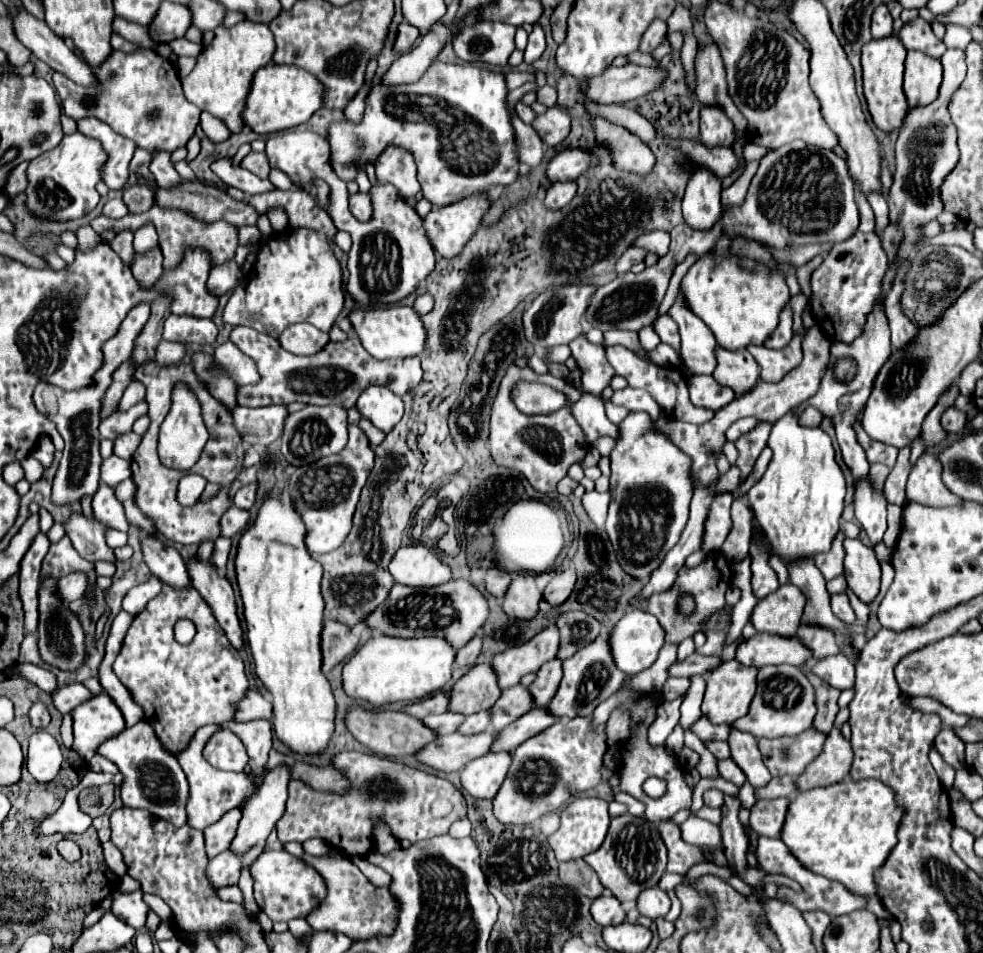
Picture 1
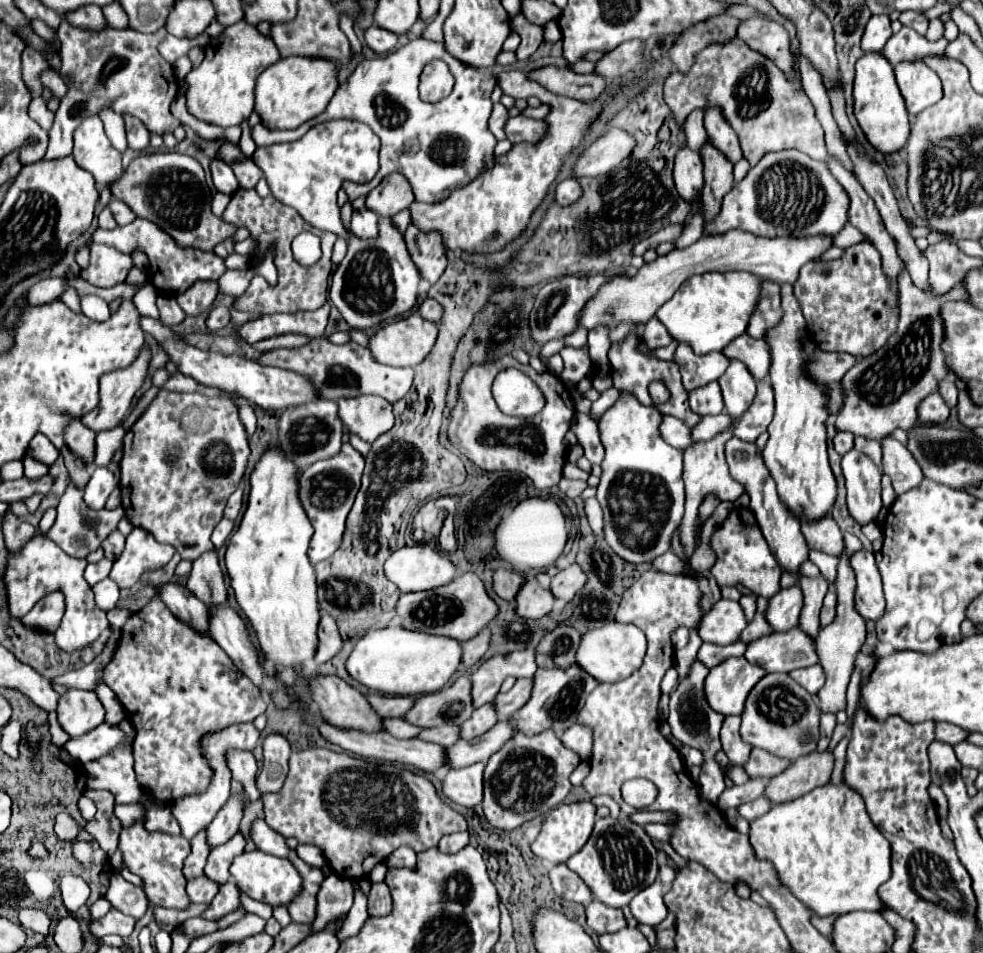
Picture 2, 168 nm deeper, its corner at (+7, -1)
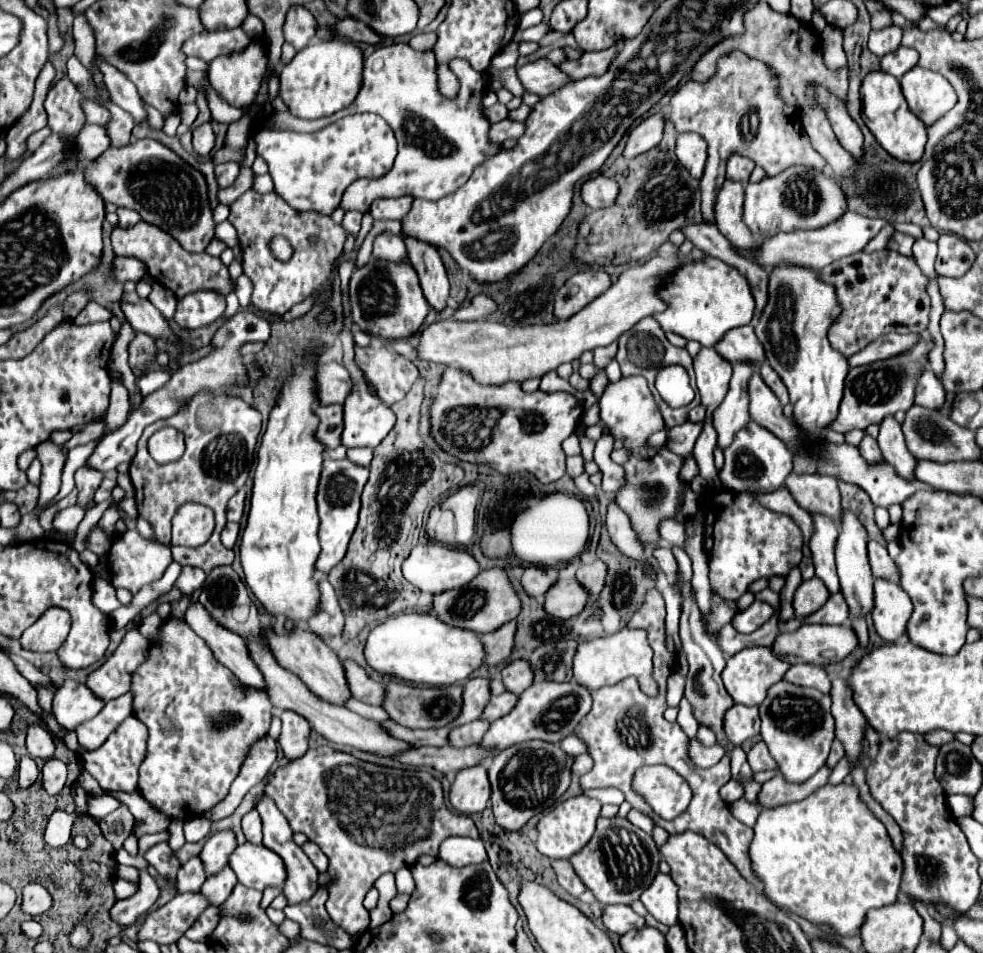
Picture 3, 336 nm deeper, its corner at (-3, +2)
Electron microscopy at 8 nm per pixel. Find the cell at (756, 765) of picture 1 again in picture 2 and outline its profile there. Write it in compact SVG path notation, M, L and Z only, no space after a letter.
M740 716L726 718L724 724L722 724L722 730L720 730L720 740L722 740L722 750L726 752L730 762L734 766L742 766L744 768L744 764L750 758L752 746L740 738L738 728L740 728Z

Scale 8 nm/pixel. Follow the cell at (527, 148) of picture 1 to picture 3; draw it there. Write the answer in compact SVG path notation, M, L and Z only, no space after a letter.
M500 103L484 109L484 117L486 117L490 123L496 123L496 121L500 121L500 119L506 119L506 115L508 115L508 109L506 109L506 105L500 105Z

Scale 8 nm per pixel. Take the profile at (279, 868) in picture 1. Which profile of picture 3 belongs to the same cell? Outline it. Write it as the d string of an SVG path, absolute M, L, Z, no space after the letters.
M238 845L228 857L228 867L236 873L238 883L258 891L270 885L282 887L284 883L284 865L280 857L264 845Z

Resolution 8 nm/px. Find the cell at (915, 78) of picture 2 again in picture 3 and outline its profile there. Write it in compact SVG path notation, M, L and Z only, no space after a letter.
M914 67L900 79L908 109L926 125L934 125L956 105L956 91L942 75Z

